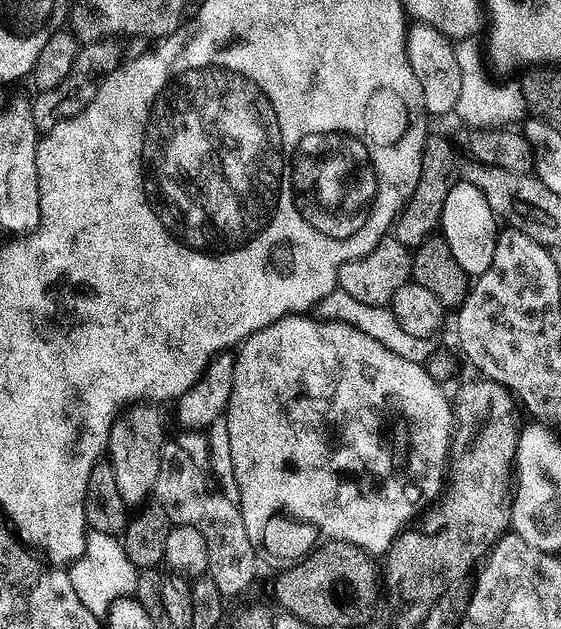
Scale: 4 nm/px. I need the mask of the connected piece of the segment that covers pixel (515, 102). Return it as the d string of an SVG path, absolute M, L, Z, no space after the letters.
M471 35L459 40L456 43L456 56L458 57L458 69L462 72L462 86L458 93L455 114L460 115L462 122L469 123L469 128L508 129L516 125L516 122L519 124L529 114L523 86L511 87L508 83L495 83L488 76L489 68L482 54L481 40L477 36Z

